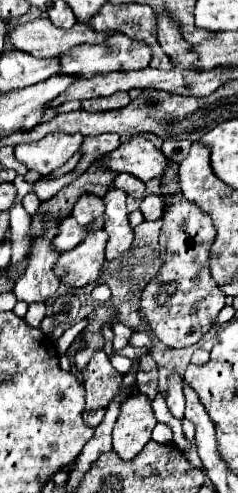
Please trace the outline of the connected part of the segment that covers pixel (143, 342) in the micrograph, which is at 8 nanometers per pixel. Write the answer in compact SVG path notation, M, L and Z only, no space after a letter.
M134 332L130 336L128 344L134 346L134 348L148 348L148 350L152 350L152 346L154 346L154 342L152 342L152 338L150 338L148 332Z

